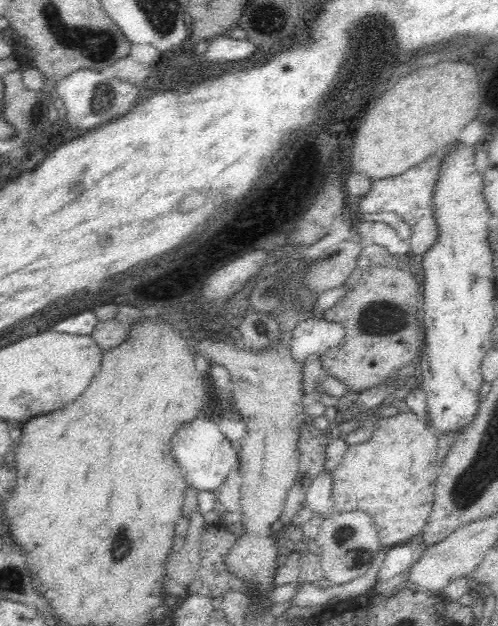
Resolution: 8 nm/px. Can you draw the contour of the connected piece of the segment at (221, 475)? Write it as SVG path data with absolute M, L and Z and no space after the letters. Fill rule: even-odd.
M198 417L190 423L184 423L172 437L172 455L176 457L182 477L188 487L198 491L218 492L226 481L230 470L238 467L238 454L220 431L216 419Z

